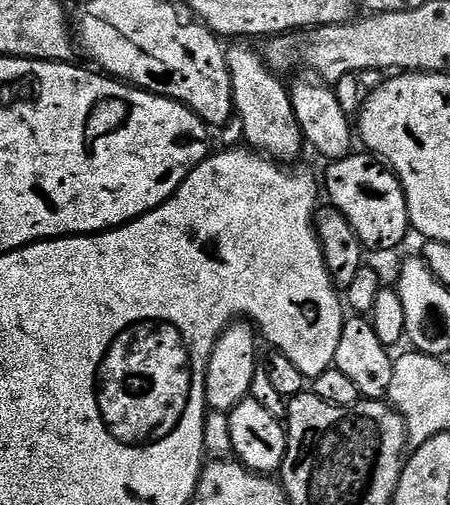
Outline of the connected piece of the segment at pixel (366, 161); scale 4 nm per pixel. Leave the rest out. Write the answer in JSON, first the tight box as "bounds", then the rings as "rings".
{"bounds":[324,154,411,252],"rings":[[[351,154],[343,160],[327,163],[324,192],[330,195],[332,207],[348,218],[348,226],[356,230],[356,238],[360,238],[363,249],[390,252],[405,238],[406,232],[411,231],[408,202],[396,173],[377,156],[365,155]]]}

